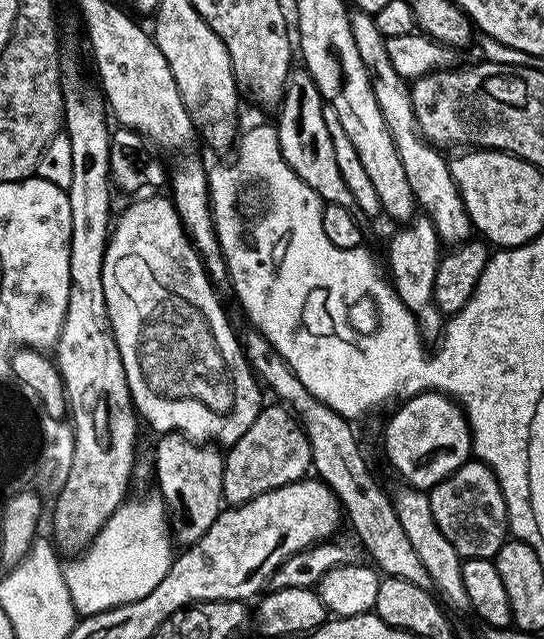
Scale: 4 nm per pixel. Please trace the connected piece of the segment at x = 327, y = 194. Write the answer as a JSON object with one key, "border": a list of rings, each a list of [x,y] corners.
{"border":[[[307,69],[289,71],[284,95],[280,98],[280,106],[274,118],[278,145],[286,165],[290,165],[290,169],[294,169],[294,173],[298,173],[298,177],[306,181],[306,185],[310,185],[310,189],[314,189],[314,193],[318,193],[324,203],[342,205],[342,209],[355,212],[357,206],[354,193],[350,193],[346,181],[342,181],[342,169],[338,169],[334,141],[330,141],[330,129],[326,129],[325,106],[318,85],[314,85],[314,77],[310,77]]]}

